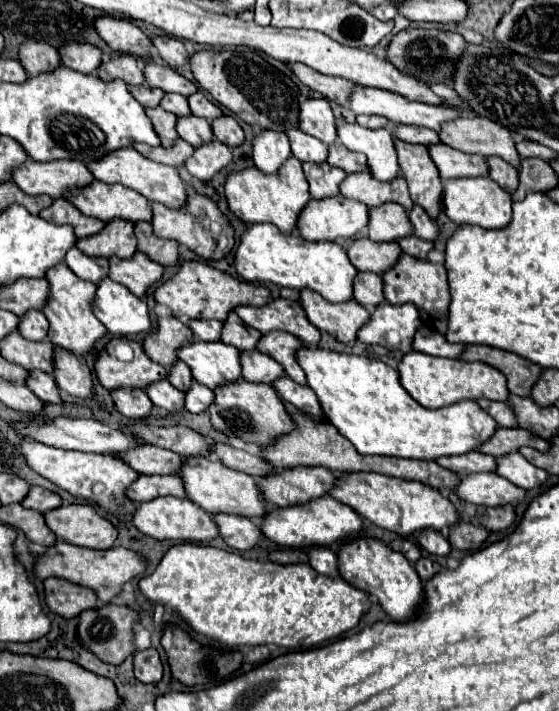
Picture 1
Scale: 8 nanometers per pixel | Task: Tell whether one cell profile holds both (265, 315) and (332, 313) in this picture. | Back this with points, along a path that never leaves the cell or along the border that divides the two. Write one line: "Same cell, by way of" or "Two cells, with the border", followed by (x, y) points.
Two cells, with the border (300, 302), (306, 316), (308, 316), (308, 320), (321, 331)

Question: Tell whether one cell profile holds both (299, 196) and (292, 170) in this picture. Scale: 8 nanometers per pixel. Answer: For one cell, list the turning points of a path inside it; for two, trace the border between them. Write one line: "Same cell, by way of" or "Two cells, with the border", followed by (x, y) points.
Same cell, by way of (294, 183)

